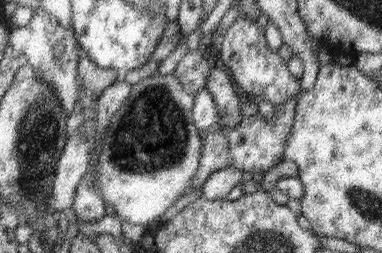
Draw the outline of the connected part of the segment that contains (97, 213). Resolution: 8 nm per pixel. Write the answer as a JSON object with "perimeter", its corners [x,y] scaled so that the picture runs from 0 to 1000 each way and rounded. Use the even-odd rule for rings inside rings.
{"perimeter":[[[233,672],[228,696],[204,739],[188,822],[209,877],[241,881],[243,874],[264,870],[277,850],[277,810],[254,747],[243,735],[243,708],[243,684]]]}

